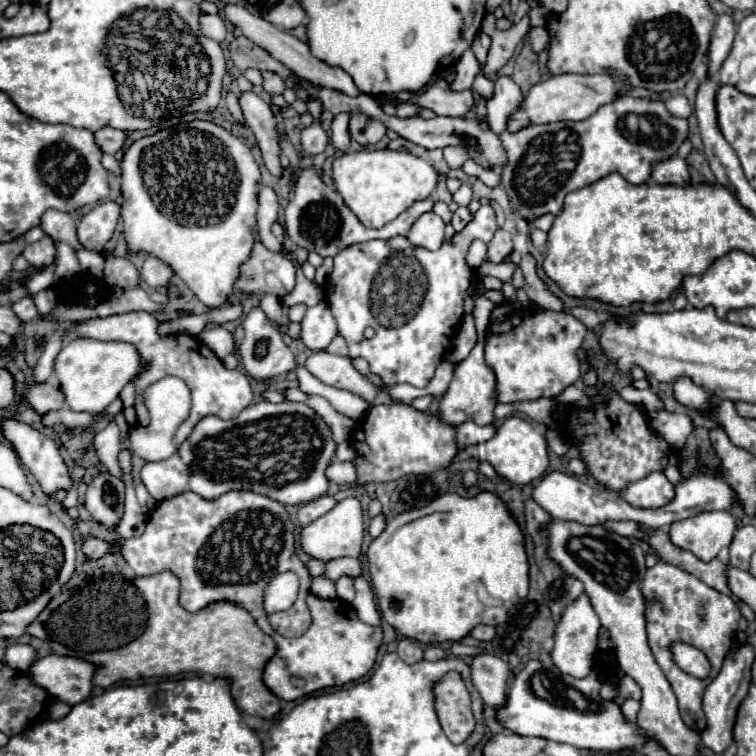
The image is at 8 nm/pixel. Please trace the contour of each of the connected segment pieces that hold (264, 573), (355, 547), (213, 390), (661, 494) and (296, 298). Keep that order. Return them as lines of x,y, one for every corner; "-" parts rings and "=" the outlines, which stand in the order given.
229,491
215,501
205,501
197,493
181,493
159,503
149,515
147,529
141,537
127,539
119,547
89,537
81,547
91,559
99,559
103,553
115,549
123,553
137,575
173,571
181,579
179,601
187,611
199,611
215,601
231,601
247,611
263,609
263,591
271,577
275,577
275,573
293,571
301,583
299,597
289,611
275,613
269,621
283,637
299,637
311,625
311,615
307,613
305,603
311,575
295,555
295,525
285,505
265,495
253,491
=
347,497
347,499
339,501
329,513
321,515
317,521
303,527
301,545
307,555
323,559
323,561
331,561
337,557
359,557
363,531
365,531
365,525
363,525
361,503
355,497
=
133,311
133,313
125,313
125,315
113,315
113,317
105,317
105,319
91,319
91,321
77,323
75,325
75,335
77,337
99,339
99,341
127,341
127,343
133,343
137,347
139,355
141,355
141,363
151,363
151,369
145,371
145,373
139,373
139,377
137,377
135,411
137,411
139,425
149,423
143,393
151,383
155,383
163,377
175,375
175,377
183,379
187,383
187,387
191,387
193,407
191,407
189,419
175,433
175,443
177,445
187,439
187,435
193,431
195,423
205,415
217,415
221,419
235,419
239,415
239,411
243,407
247,407
253,399
249,379
241,371
227,371
223,367
223,363
215,357
215,353
205,343
201,343
199,339
195,339
187,333
161,337
157,333
157,325
159,325
159,321
151,313
=
655,471
631,483
623,491
623,499
627,499
627,503
631,503
633,507
641,507
641,509
663,507
673,497
675,497
675,487
667,481
667,477
661,471
=
297,267
297,285
295,285
295,289
289,295
285,295
283,303
289,305
289,307
291,305
297,305
297,303
305,303
307,307
311,307
311,305
317,305
321,299
323,299
323,295
321,295
319,285
317,283
311,283
303,275
303,271

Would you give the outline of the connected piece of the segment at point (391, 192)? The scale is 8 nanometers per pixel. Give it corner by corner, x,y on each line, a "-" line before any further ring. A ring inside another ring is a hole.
373,149
345,153
333,161
333,181
337,193
365,227
381,229
401,215
415,201
427,199
437,185
437,171
421,157
407,151

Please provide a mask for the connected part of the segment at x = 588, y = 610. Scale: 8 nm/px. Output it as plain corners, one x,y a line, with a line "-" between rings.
581,595
577,601
573,601
565,609
565,613
563,613
563,617
555,629
555,645
551,651
551,659
553,659
555,667
559,671
563,671
565,675
571,675
571,677
587,677
595,665
593,653
597,649
599,627
601,627
601,623
599,623
599,617
595,615
595,611
589,603
589,597

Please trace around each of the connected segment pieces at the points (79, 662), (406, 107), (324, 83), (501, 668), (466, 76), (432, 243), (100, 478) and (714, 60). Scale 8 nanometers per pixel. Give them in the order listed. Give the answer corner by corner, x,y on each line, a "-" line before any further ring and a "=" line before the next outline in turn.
47,655
31,665
29,675
37,685
51,691
53,697
77,705
91,695
95,671
95,663
87,663
85,659
=
399,103
395,115
397,115
397,117
413,117
413,115
417,115
421,109
423,109
423,107
419,107
417,103
=
227,5
227,7
223,9
223,13
225,13
225,17
227,17
235,27
239,27
239,29
243,31
245,37
249,37
249,39
251,39
253,43
257,43
259,47
267,49
277,61
285,63
299,79
313,81
313,83
317,83
317,85
321,85
321,87
329,87
329,89
343,91
343,93
347,93
347,95
351,95
351,97
359,95
359,89
355,87
353,79
351,79
343,69
333,67
333,65
329,65
329,63
323,63
321,59
313,57
313,53
311,53
311,49
309,49
307,43
303,43
303,41
299,41
297,37
285,33
283,29
277,29
277,27
271,25
269,21
265,21
265,19
261,19
261,17
257,17
257,15
251,15
251,13
249,13
245,7
241,7
241,5
=
477,655
471,663
471,679
485,705
499,709
507,699
509,665
495,655
=
465,51
465,53
461,55
461,59
459,59
457,65
455,65
455,73
457,73
457,77
455,77
455,81
451,83
451,89
455,89
455,91
471,89
473,79
481,73
481,65
479,65
479,61
475,59
473,51
=
433,211
423,213
411,227
409,231
409,241
417,247
425,247
425,249
439,249
441,243
445,241
445,223
439,215
435,215
=
109,473
95,475
85,495
85,509
89,511
89,515
103,527
115,531
117,523
121,521
123,507
125,507
125,485
=
719,15
711,43
709,43
709,51
707,51
707,75
715,75
717,69
723,65
725,57
731,51
731,43
735,39
735,23
729,15

